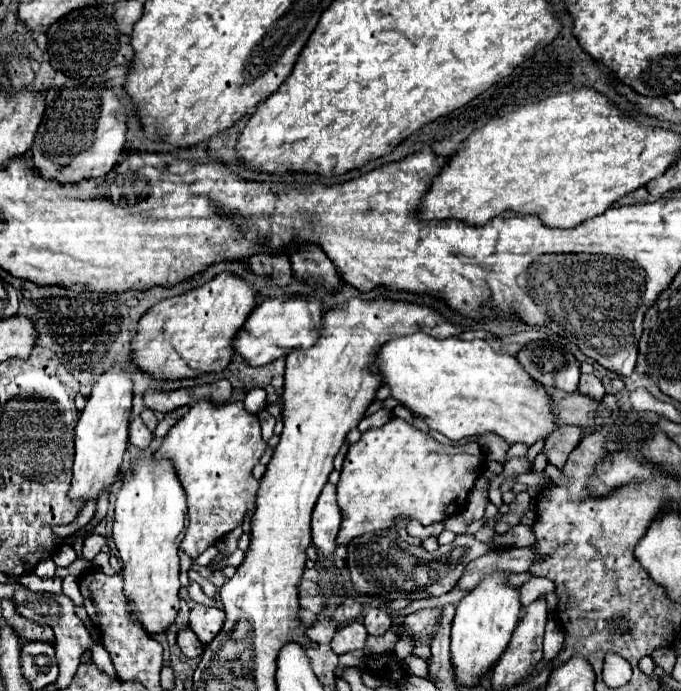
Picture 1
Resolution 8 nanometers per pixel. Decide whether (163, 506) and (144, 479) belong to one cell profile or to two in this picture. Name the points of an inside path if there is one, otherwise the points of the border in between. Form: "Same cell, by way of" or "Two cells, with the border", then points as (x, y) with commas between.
Same cell, by way of (155, 504)

